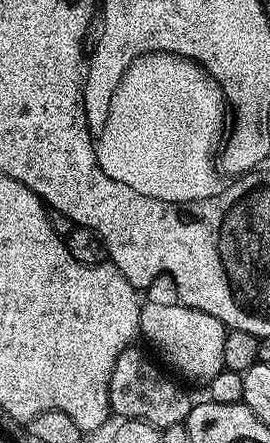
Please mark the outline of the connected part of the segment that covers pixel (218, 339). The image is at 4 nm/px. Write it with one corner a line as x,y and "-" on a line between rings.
178,300
173,301
147,301
143,305
138,325
141,337
146,337
162,353
161,361
175,375
183,374
194,382
209,384
224,368
224,336
228,328
208,312
183,306

